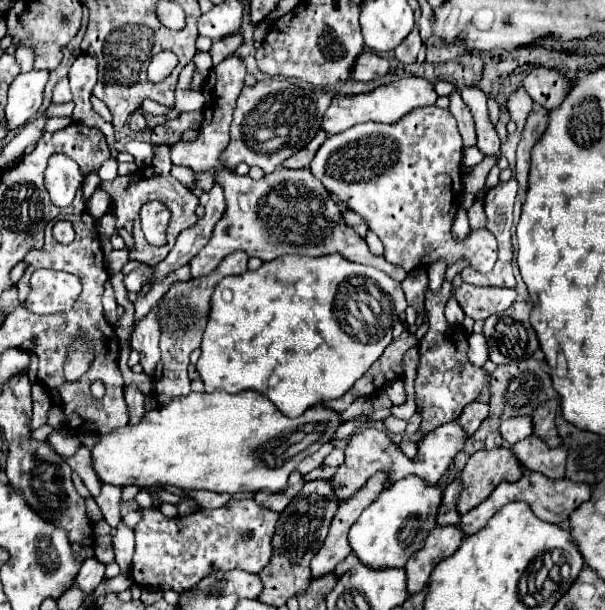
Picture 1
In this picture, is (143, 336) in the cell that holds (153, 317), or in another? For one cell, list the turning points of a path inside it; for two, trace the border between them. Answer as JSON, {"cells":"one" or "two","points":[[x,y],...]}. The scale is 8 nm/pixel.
{"cells":"one","points":[[150,327]]}

